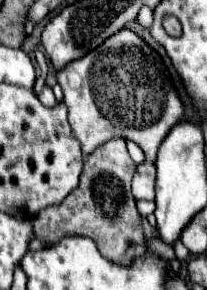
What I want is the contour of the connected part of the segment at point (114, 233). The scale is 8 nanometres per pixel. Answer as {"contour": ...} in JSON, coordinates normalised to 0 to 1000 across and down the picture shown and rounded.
{"contour":[[[565,472],[478,503],[440,541],[411,548],[372,652],[353,652],[314,679],[314,693],[295,693],[275,714],[217,714],[198,741],[169,741],[150,755],[169,817],[208,831],[217,852],[256,852],[314,810],[440,817],[469,838],[488,879],[507,879],[517,893],[575,914],[623,914],[662,886],[691,886],[720,866],[720,852],[691,810],[681,741],[633,672],[643,590],[652,590],[652,562],[614,528],[604,479]]]}

